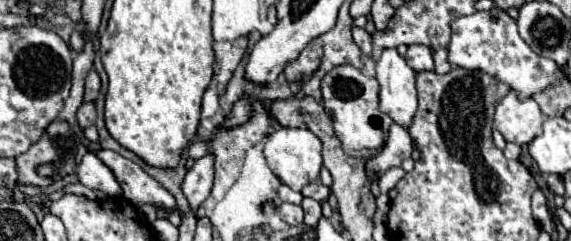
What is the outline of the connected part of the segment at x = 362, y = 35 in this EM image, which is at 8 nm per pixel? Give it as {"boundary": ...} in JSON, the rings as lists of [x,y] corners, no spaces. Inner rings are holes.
{"boundary":[[[358,26],[352,28],[352,36],[354,36],[356,46],[370,58],[372,56],[372,36],[364,28],[358,28]]]}

